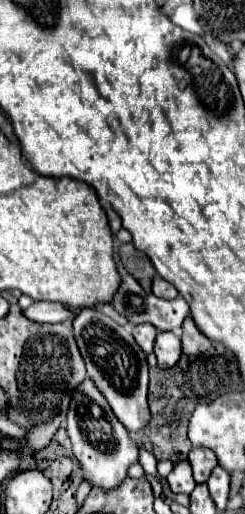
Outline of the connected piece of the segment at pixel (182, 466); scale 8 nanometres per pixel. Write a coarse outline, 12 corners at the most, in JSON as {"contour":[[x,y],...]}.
{"contour":[[188,461],[174,465],[166,477],[174,493],[190,493],[196,487]]}

